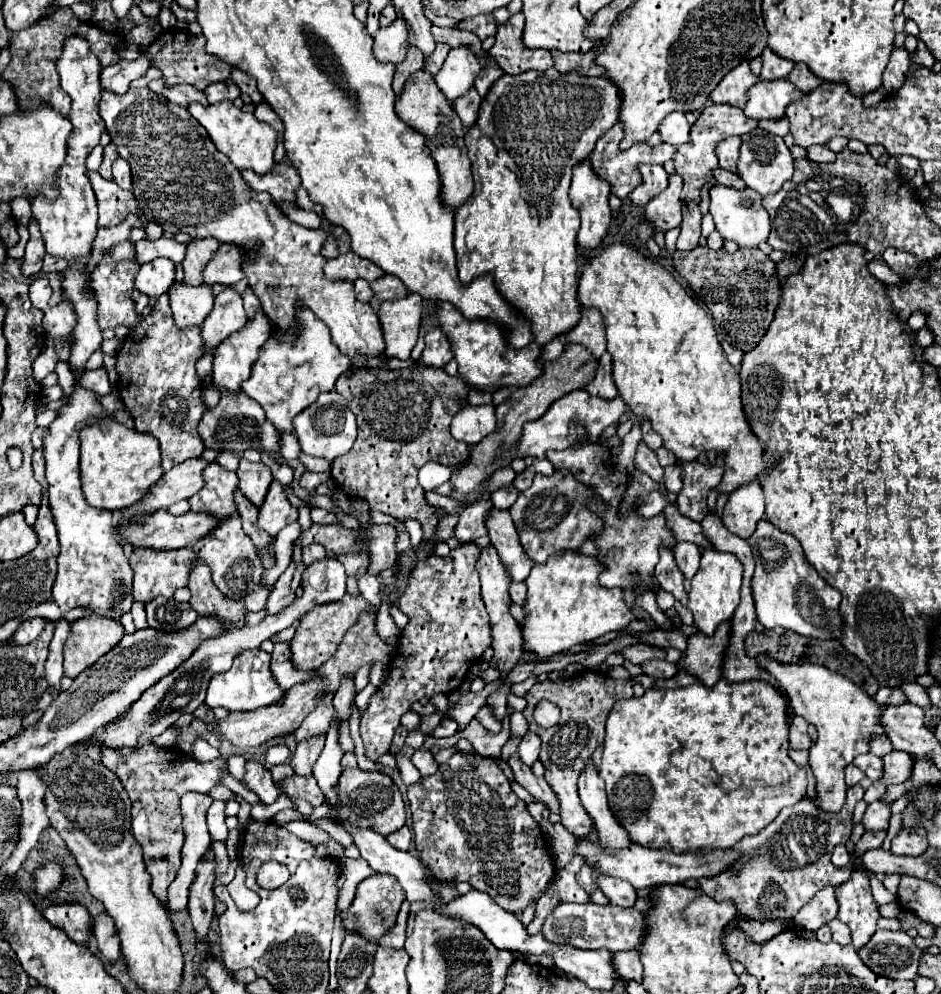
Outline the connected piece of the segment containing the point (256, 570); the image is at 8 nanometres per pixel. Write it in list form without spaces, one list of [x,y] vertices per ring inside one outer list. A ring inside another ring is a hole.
[[[232,516],[232,518],[224,520],[212,534],[198,540],[194,544],[194,554],[198,556],[198,560],[202,560],[204,564],[210,566],[214,584],[228,598],[238,600],[238,598],[242,598],[242,592],[244,592],[244,598],[246,598],[254,590],[254,586],[258,584],[258,580],[262,576],[262,562],[256,556],[256,548],[252,544],[252,540],[242,530],[242,524],[240,524],[238,516]],[[240,574],[242,574],[242,578],[240,578]]]

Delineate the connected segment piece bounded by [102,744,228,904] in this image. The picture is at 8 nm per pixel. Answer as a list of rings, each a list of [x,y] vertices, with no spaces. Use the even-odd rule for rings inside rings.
[[[144,744],[144,748],[102,748],[102,764],[120,778],[132,800],[132,836],[144,850],[144,864],[152,876],[152,892],[166,904],[168,886],[180,868],[180,848],[184,842],[180,798],[190,790],[210,792],[228,772],[228,764],[222,758],[198,762],[186,758],[178,748],[156,748],[154,744]]]

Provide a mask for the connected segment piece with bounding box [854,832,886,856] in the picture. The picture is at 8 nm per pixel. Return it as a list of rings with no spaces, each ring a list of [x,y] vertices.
[[[864,832],[864,836],[860,838],[860,842],[856,844],[854,856],[862,856],[866,850],[878,848],[884,838],[886,838],[886,832]]]

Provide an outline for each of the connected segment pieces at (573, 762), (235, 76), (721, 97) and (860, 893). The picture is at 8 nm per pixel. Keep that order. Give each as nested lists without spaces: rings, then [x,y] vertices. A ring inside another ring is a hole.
[[[586,670],[586,672],[570,676],[570,678],[538,682],[526,694],[528,706],[522,710],[522,714],[530,724],[530,732],[534,732],[542,738],[540,762],[546,768],[544,778],[558,794],[560,810],[562,810],[560,818],[562,818],[564,828],[568,832],[572,832],[574,836],[586,836],[592,830],[592,820],[580,804],[578,786],[576,786],[578,776],[586,766],[586,760],[604,742],[604,724],[606,724],[606,718],[608,718],[612,706],[618,700],[626,700],[632,696],[634,696],[634,692],[632,692],[630,680],[616,680],[608,674],[602,674],[602,672],[598,674],[596,670]],[[544,698],[554,702],[560,708],[560,722],[552,728],[546,728],[546,730],[536,726],[532,720],[532,708],[538,704],[538,700],[544,700]]]
[[[232,68],[230,80],[240,88],[242,94],[248,94],[254,104],[262,102],[262,96],[260,96],[260,92],[258,92],[258,88],[256,88],[256,82],[254,82],[246,72],[242,72],[240,68]]]
[[[740,64],[736,66],[732,72],[728,72],[728,76],[724,76],[724,80],[720,80],[720,84],[712,90],[710,98],[716,104],[732,104],[742,108],[744,106],[744,92],[758,80],[758,76],[754,76],[750,72],[748,64]]]
[[[856,868],[852,878],[838,886],[836,900],[840,904],[838,920],[852,930],[852,946],[858,950],[868,944],[880,918],[878,904],[870,892],[868,872],[864,868]]]

